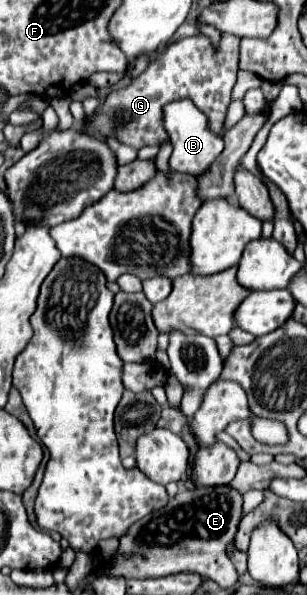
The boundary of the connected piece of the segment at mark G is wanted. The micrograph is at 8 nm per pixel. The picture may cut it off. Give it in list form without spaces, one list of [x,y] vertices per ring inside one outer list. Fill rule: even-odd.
[[[205,35],[185,37],[169,45],[165,53],[161,53],[137,79],[131,81],[131,85],[109,91],[109,95],[105,97],[105,101],[101,101],[97,111],[85,117],[81,131],[101,137],[103,141],[115,137],[119,143],[135,149],[147,145],[161,147],[163,143],[169,143],[169,135],[163,127],[161,107],[175,99],[187,97],[197,105],[197,109],[201,109],[207,115],[209,129],[223,137],[223,123],[227,107],[231,103],[231,89],[235,85],[235,75],[239,71],[237,51],[239,39],[233,35],[223,35],[219,49],[213,49]]]

